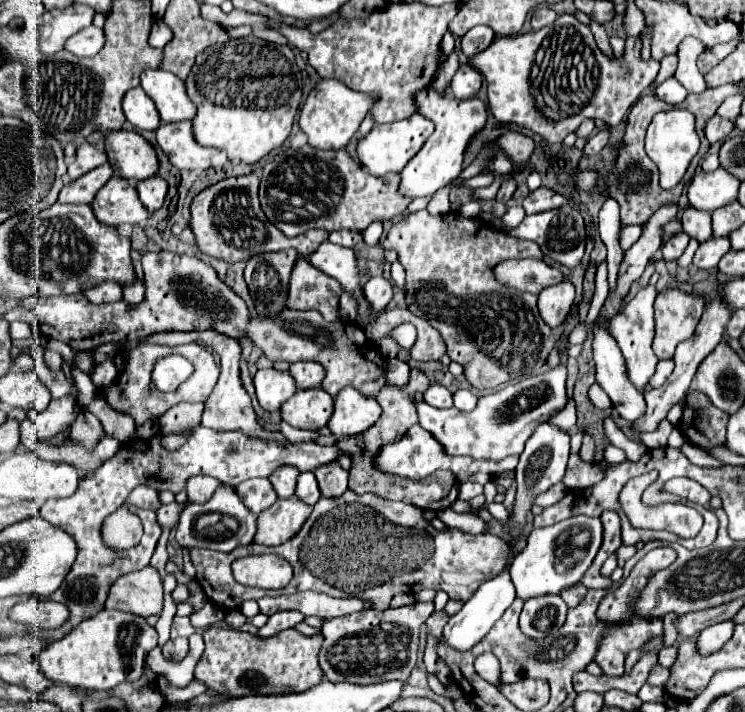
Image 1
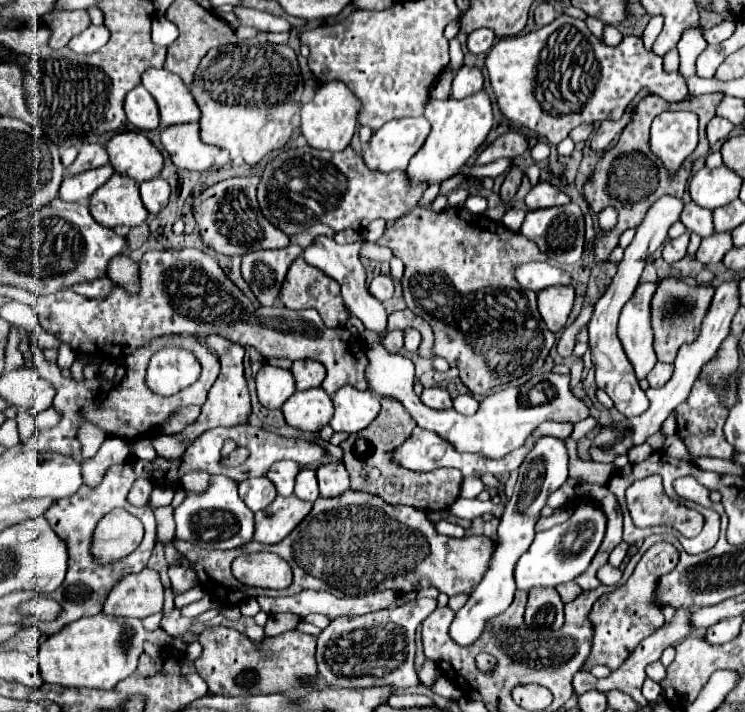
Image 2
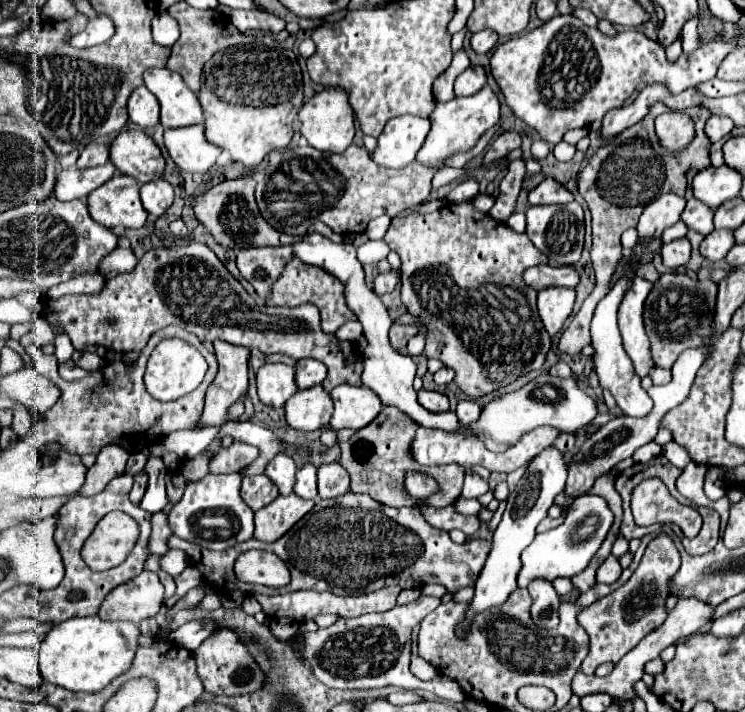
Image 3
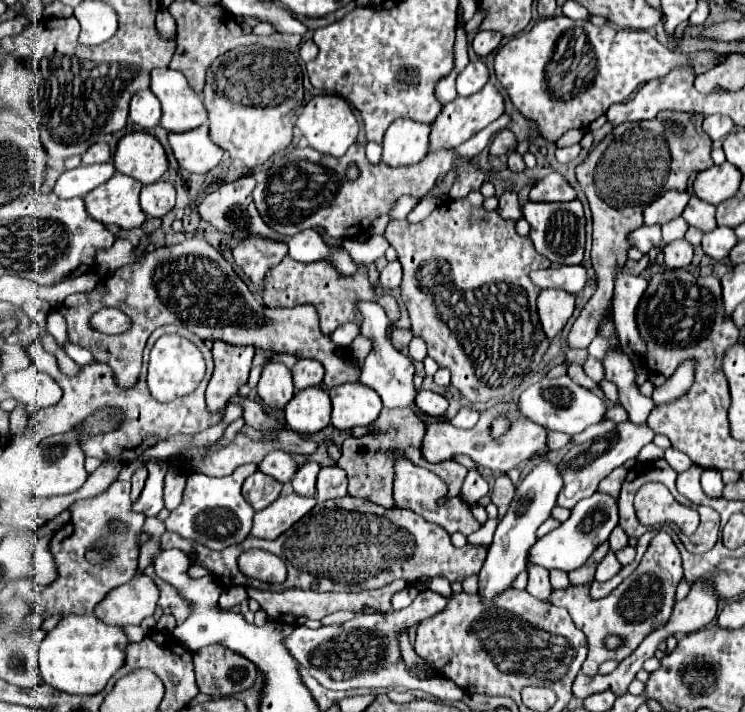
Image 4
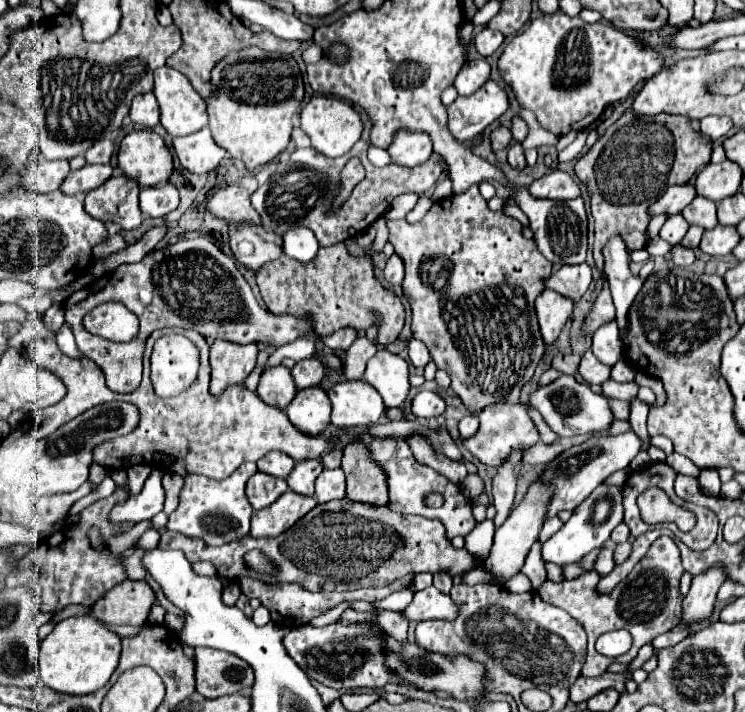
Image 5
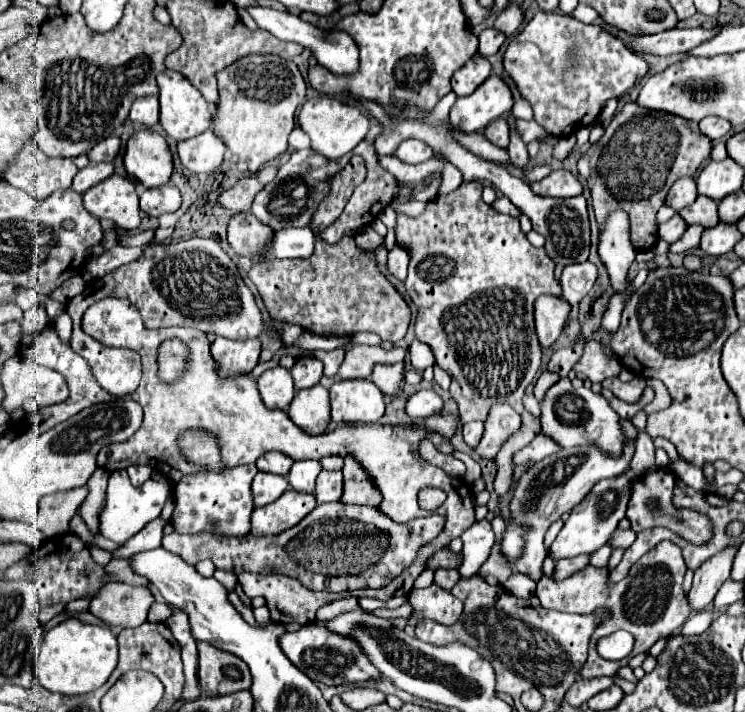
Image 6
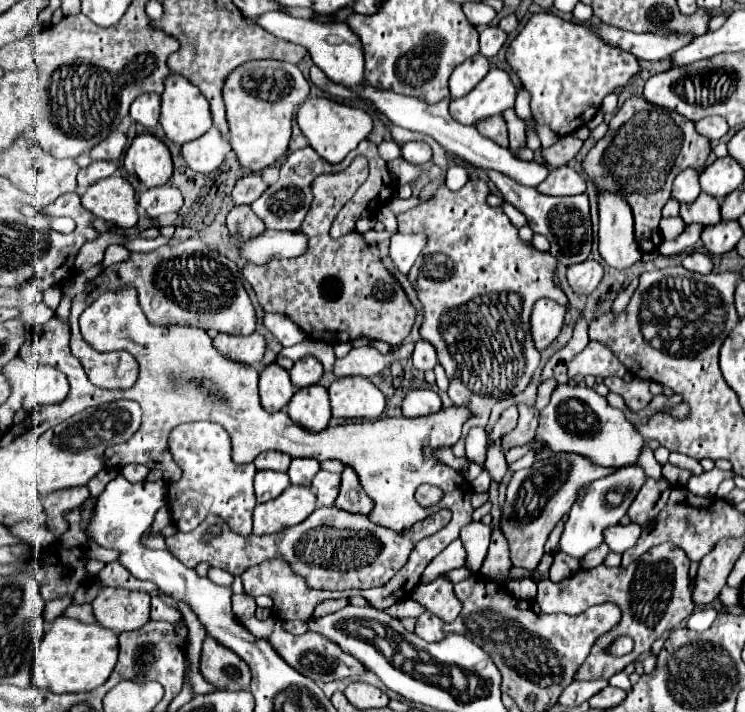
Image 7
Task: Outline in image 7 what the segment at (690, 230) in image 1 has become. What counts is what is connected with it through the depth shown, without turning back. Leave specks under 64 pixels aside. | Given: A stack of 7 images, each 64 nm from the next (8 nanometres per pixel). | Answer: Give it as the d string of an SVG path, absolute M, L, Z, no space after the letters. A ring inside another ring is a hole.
M702 192L692 204L680 206L680 218L686 224L692 224L692 222L700 222L704 226L716 224L722 220L720 218L720 204L714 196L708 196L706 192Z

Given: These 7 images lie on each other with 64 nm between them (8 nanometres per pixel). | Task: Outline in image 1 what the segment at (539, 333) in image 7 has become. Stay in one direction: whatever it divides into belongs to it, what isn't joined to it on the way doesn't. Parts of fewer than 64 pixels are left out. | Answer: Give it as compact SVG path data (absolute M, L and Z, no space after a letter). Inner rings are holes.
M562 282L556 286L544 288L544 292L538 294L538 310L544 322L550 328L560 326L566 316L570 314L570 308L574 304L574 286L570 282Z

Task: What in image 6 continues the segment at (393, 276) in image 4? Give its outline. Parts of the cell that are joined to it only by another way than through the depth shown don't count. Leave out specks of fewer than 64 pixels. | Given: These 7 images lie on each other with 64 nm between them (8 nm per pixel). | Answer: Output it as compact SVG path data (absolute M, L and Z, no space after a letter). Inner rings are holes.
M396 242L396 244L392 246L392 250L388 252L388 270L390 270L396 278L406 280L408 262L410 262L410 254L408 254L408 250Z

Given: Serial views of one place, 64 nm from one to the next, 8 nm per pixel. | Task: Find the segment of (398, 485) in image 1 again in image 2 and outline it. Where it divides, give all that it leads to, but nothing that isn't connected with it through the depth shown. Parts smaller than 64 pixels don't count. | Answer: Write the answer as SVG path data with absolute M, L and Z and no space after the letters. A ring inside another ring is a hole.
M382 398L382 410L380 416L376 416L376 420L356 432L350 434L348 440L344 440L340 444L342 452L344 452L344 466L350 474L350 482L352 482L352 490L360 490L360 492L368 492L374 496L380 496L384 502L388 504L406 504L406 506L414 506L418 510L446 510L450 508L456 498L460 496L460 484L462 484L462 472L452 468L452 470L432 470L432 472L412 472L406 468L400 468L394 460L392 460L392 452L412 434L416 422L412 420L412 416L404 410L404 406L396 400L390 398Z

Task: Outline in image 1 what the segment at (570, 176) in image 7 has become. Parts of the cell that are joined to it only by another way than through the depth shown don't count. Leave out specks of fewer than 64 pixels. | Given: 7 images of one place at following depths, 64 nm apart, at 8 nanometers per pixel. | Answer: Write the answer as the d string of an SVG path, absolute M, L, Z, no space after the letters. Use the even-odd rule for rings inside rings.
M540 186L538 190L530 192L522 206L526 210L526 214L538 214L538 212L544 212L544 210L554 210L554 208L560 208L564 206L568 200L564 196L560 196L558 192L546 188L546 186Z

